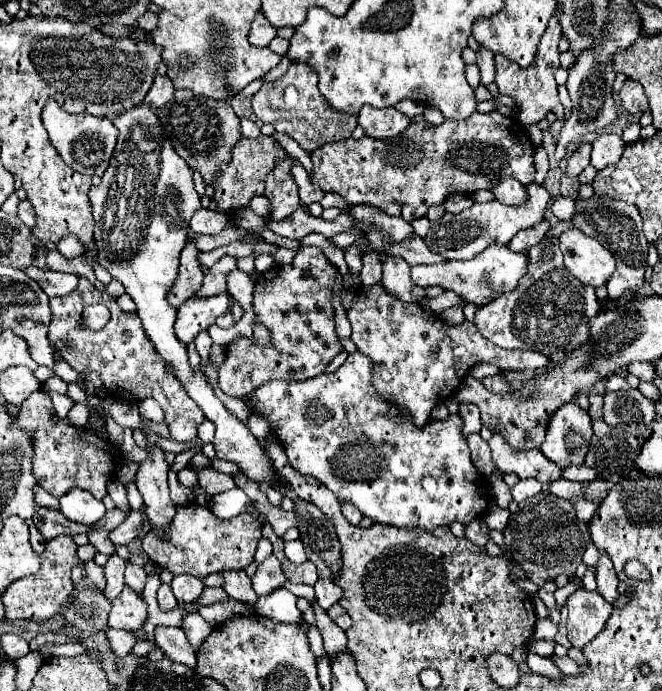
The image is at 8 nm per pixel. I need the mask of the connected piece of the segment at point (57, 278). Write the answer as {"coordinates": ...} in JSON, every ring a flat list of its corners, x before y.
{"coordinates":[[29,268,25,270,33,280,39,282,39,286,45,290,49,298,53,296,65,296,71,294,77,288,79,274,65,274,65,272,51,272,51,270,41,270,41,268]]}

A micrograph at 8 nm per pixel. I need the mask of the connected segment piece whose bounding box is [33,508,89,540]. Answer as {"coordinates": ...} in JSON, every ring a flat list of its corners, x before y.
{"coordinates":[[39,508,33,514,33,524,35,528,43,534,45,540,55,538,59,534,81,534,81,532,89,532,89,526,81,526,77,522,69,522,59,510,51,510,51,508]]}

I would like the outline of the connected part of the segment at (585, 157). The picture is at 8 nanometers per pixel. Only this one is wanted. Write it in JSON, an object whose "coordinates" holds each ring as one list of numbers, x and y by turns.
{"coordinates":[[589,142,581,144,579,150,567,160,567,176,577,178,583,172,583,168,589,164,589,154,591,154,591,144]]}

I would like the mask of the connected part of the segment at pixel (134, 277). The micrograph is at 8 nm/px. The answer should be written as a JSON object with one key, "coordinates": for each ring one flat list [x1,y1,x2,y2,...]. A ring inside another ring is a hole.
{"coordinates":[[141,104,125,110,113,120,113,124,119,130,113,158,109,160,109,168,105,170,101,184,89,190,95,216,95,250,99,264,125,286,125,292,137,306,137,316,141,318,149,340,165,360,167,368,197,402,205,418,217,426,213,440,217,458,235,462,241,472,257,484,267,484,275,490,289,488,289,484,273,468,257,438,223,406,213,388,207,384,203,372,191,368,187,346,175,336,173,324,177,320,177,308,169,304,167,296,179,276,179,254,187,242,189,220,193,212,201,208,199,194,193,186,191,168,187,162,181,162,173,146,169,146,153,108]]}

